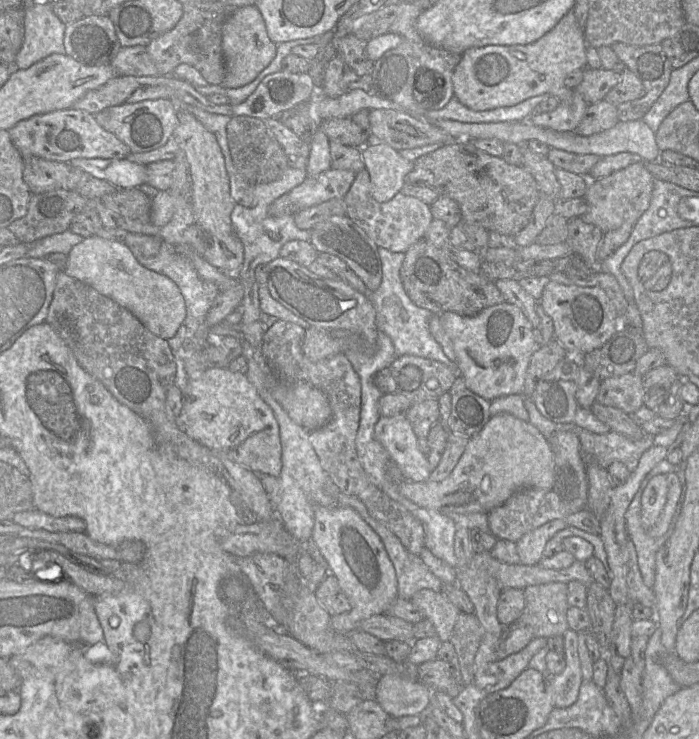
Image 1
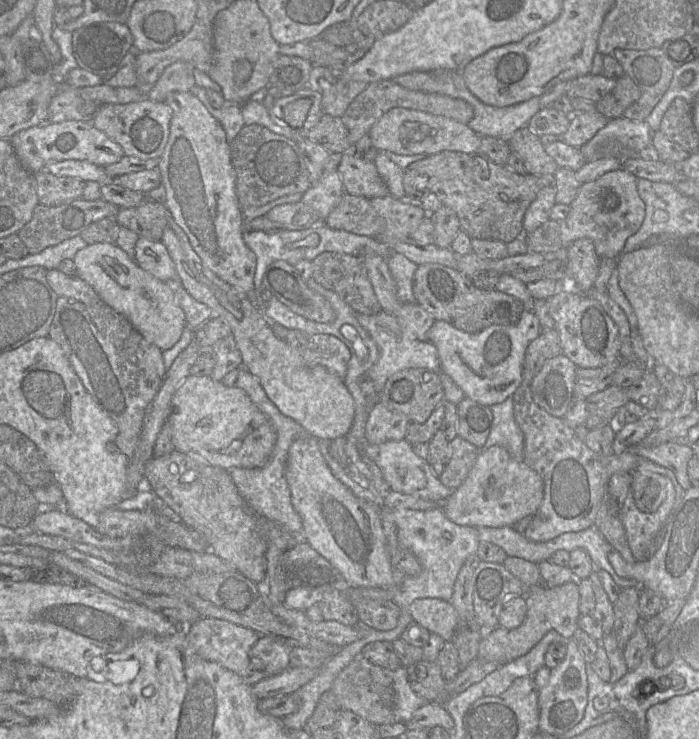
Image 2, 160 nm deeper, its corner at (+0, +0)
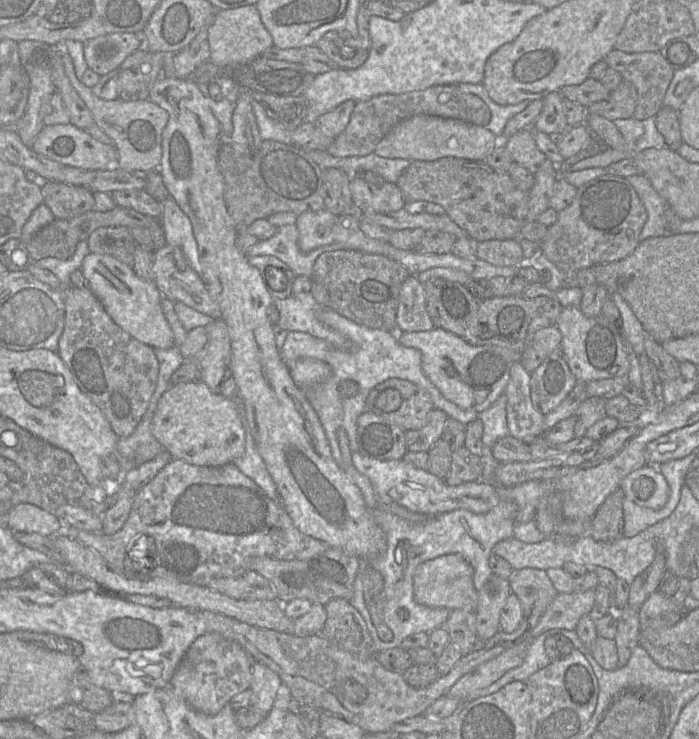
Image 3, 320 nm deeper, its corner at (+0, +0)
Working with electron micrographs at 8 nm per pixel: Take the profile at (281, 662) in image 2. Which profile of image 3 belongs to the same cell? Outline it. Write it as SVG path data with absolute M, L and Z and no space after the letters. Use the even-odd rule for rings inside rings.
M260 661L252 664L250 689L253 692L252 706L265 717L271 711L282 681L280 676Z

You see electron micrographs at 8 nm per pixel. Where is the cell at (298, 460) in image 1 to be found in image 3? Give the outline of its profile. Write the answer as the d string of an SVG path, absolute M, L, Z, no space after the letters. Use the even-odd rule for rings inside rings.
M246 414L241 416L241 422L245 431L245 452L233 463L244 475L251 478L271 499L282 504L278 488L257 451Z

